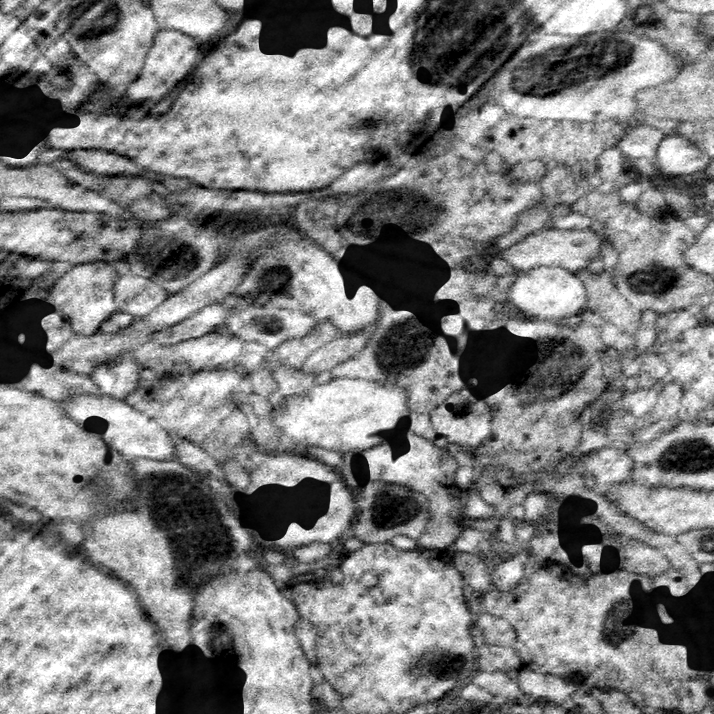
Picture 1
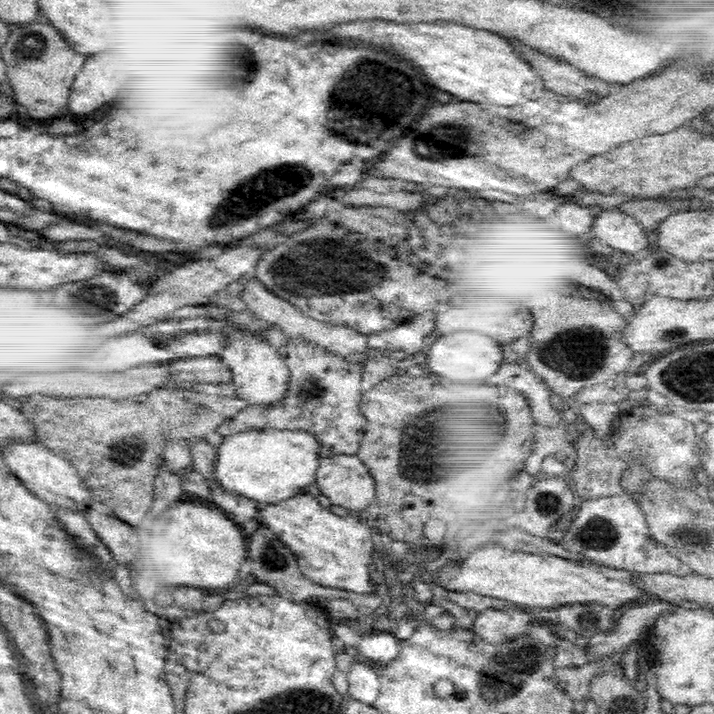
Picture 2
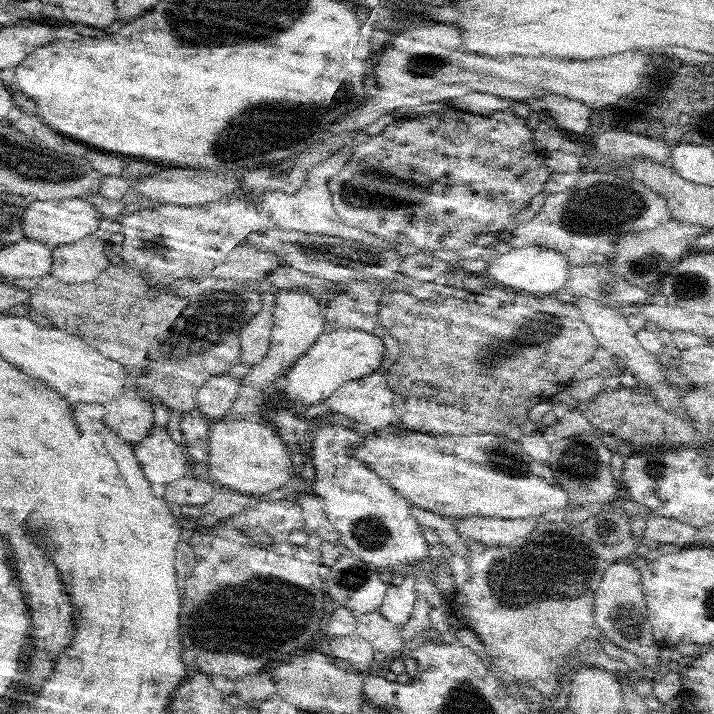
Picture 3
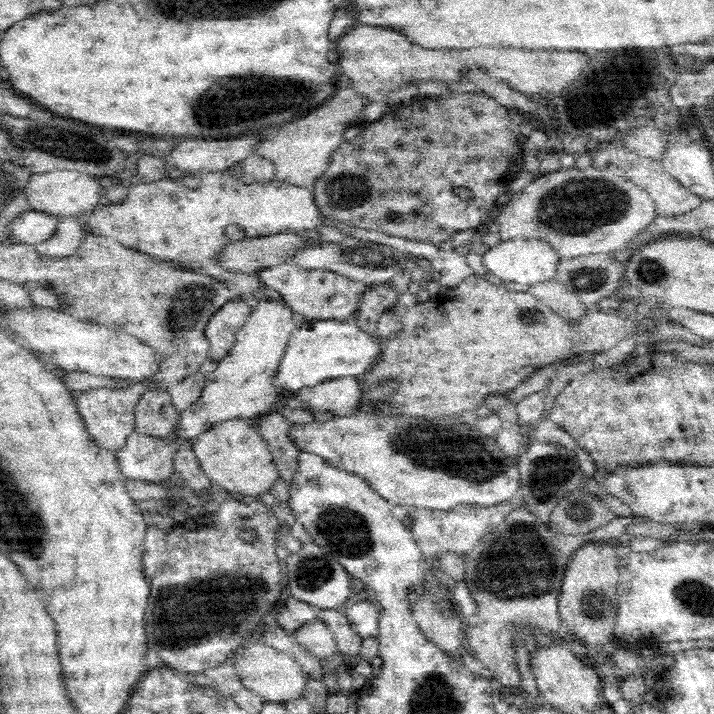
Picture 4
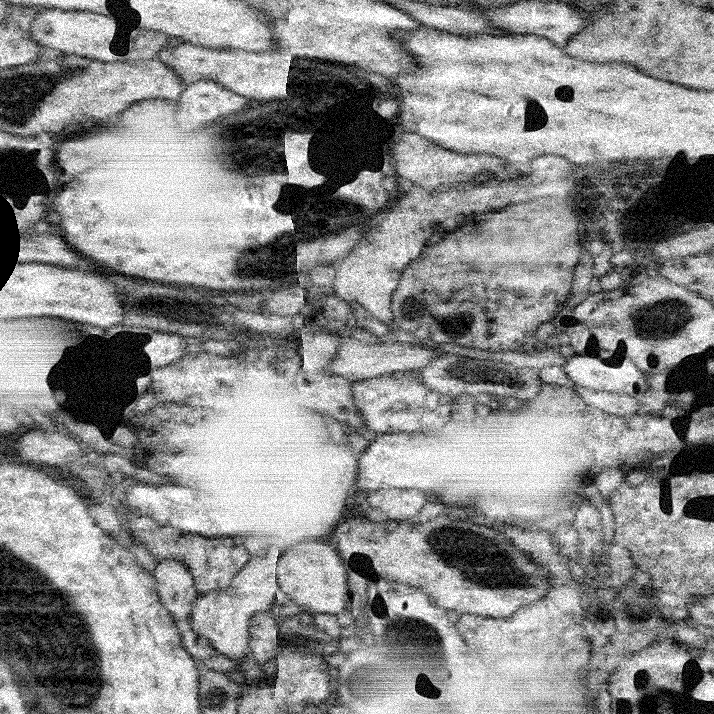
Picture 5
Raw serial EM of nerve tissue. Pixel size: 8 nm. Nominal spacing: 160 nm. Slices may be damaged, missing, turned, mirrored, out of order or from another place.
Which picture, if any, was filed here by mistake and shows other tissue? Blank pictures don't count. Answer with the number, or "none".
none

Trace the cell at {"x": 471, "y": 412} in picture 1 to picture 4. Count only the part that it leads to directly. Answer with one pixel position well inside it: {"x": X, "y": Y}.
{"x": 339, "y": 395}

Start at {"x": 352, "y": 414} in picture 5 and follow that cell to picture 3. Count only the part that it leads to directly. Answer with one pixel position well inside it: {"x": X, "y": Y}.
{"x": 179, "y": 242}

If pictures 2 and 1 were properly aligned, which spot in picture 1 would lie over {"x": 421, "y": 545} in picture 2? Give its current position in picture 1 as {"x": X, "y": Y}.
{"x": 533, "y": 478}

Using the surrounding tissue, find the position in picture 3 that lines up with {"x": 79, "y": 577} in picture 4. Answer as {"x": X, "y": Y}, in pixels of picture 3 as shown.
{"x": 106, "y": 581}

